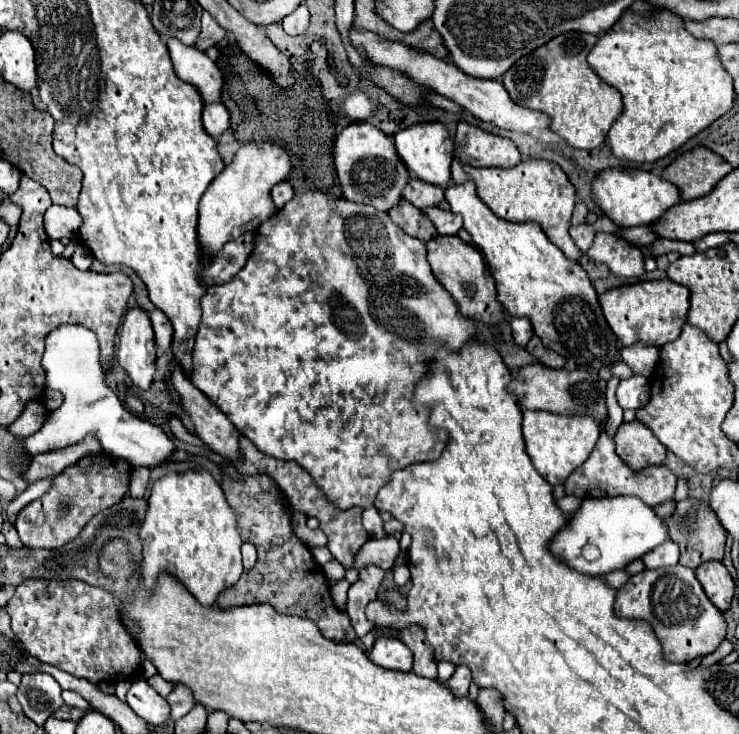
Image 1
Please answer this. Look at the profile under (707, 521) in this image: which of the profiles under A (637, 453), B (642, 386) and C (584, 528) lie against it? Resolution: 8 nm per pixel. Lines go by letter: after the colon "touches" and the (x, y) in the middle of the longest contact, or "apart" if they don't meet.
A: apart
B: apart
C: touches (667, 528)

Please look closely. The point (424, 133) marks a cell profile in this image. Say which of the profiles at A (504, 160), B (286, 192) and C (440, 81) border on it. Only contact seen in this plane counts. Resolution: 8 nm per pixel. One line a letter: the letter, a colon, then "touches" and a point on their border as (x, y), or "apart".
A: touches (454, 147)
B: apart
C: apart

